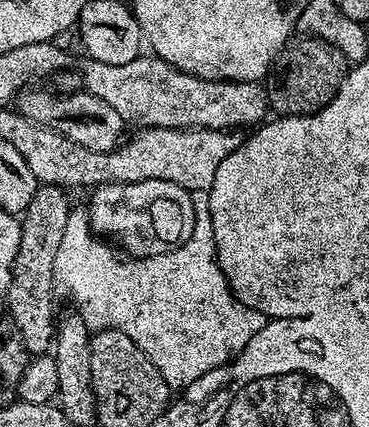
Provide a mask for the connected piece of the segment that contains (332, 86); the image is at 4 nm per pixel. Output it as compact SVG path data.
M310 34L294 36L281 49L267 75L269 105L277 116L315 114L337 94L341 82L351 69L351 63L327 40Z

